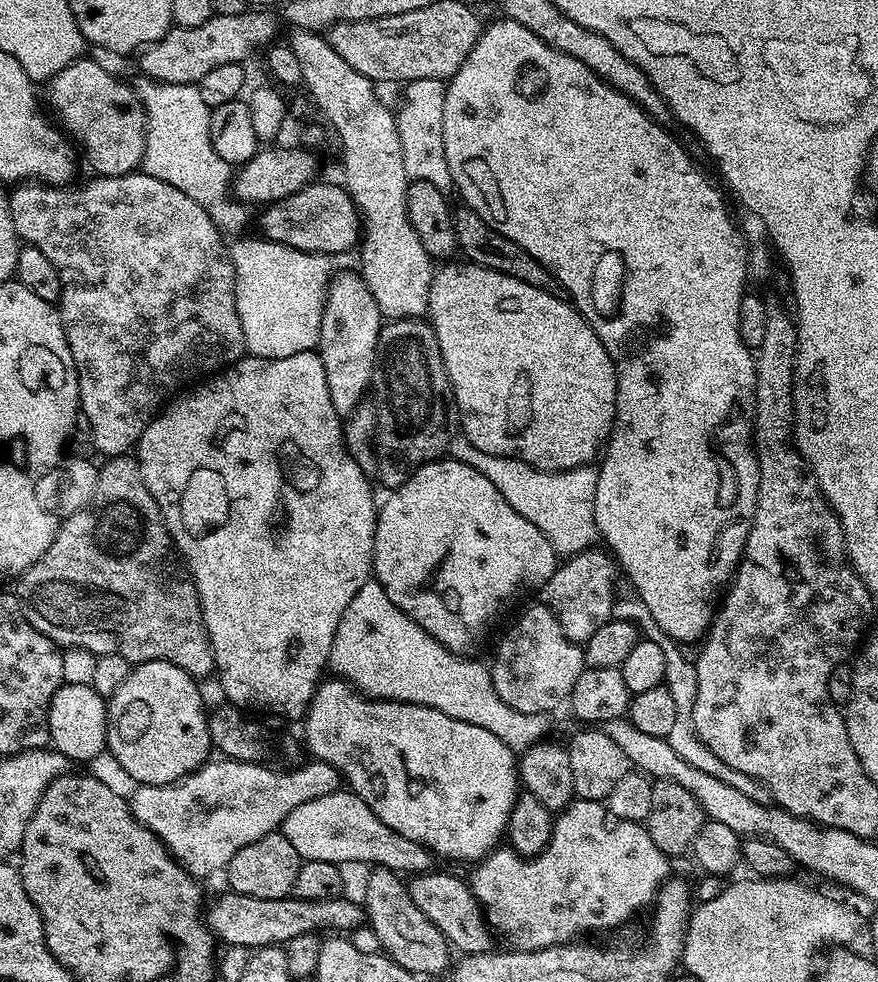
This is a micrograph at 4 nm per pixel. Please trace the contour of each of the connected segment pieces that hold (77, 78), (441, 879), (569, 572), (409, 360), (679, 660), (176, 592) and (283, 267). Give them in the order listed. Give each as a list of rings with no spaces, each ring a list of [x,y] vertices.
[[[88,59],[75,60],[66,66],[66,70],[46,81],[48,104],[53,112],[51,115],[75,141],[83,159],[84,156],[88,159],[97,175],[124,176],[144,162],[144,147],[148,137],[144,107],[131,83],[123,84],[115,80],[98,61]]]
[[[433,870],[413,875],[407,881],[407,885],[414,906],[418,906],[418,910],[422,910],[422,914],[426,914],[426,918],[430,918],[430,922],[434,922],[438,930],[442,930],[449,945],[457,953],[493,951],[494,932],[488,927],[484,910],[480,907],[480,902],[472,892],[471,883],[467,879],[459,880],[448,872]]]
[[[593,546],[585,549],[574,556],[569,556],[554,570],[554,574],[548,579],[546,585],[546,593],[548,599],[546,604],[552,609],[554,615],[557,616],[558,622],[561,623],[562,630],[565,631],[566,638],[574,643],[583,645],[590,638],[590,634],[595,634],[598,626],[608,623],[613,619],[612,599],[616,596],[616,572],[618,576],[618,565],[607,551],[601,550],[599,547]]]
[[[427,319],[419,320],[388,320],[380,329],[378,346],[376,347],[376,374],[374,377],[374,403],[376,406],[376,457],[378,458],[378,470],[376,476],[385,484],[385,489],[391,490],[401,488],[406,481],[418,471],[423,464],[428,464],[432,460],[441,459],[447,453],[450,442],[456,434],[461,431],[460,411],[456,405],[456,395],[452,389],[450,378],[446,374],[446,366],[442,362],[442,350],[438,346],[438,338],[434,334],[431,323]]]
[[[657,631],[654,639],[658,642],[658,646],[662,646],[662,654],[666,657],[664,684],[674,698],[677,713],[674,726],[667,739],[670,742],[670,747],[674,749],[674,754],[678,754],[678,758],[682,758],[682,762],[690,762],[690,766],[698,766],[698,770],[702,770],[703,773],[726,782],[726,786],[734,786],[738,790],[742,790],[742,794],[752,796],[753,789],[757,787],[756,780],[750,778],[750,774],[742,774],[742,770],[734,770],[734,766],[726,766],[726,762],[722,762],[722,758],[718,758],[718,754],[714,754],[706,746],[706,742],[702,742],[702,738],[698,738],[698,734],[694,730],[692,715],[694,714],[694,702],[698,698],[698,670],[695,663],[690,659],[690,656],[684,653],[687,651],[681,647],[678,641],[670,638],[664,632]]]
[[[125,454],[105,459],[103,463],[98,474],[98,486],[94,486],[94,498],[90,498],[90,502],[85,508],[78,510],[61,523],[60,529],[56,531],[54,542],[50,542],[50,550],[46,550],[46,554],[42,554],[42,558],[38,558],[38,562],[31,564],[18,577],[18,583],[15,585],[17,588],[14,588],[14,592],[20,598],[20,605],[24,607],[26,618],[38,631],[46,634],[46,638],[50,638],[55,644],[64,648],[81,648],[92,652],[95,656],[122,654],[122,658],[126,658],[134,666],[145,664],[151,660],[165,660],[186,670],[186,674],[190,674],[194,678],[211,677],[216,667],[216,659],[212,653],[210,638],[202,618],[198,590],[191,578],[186,578],[181,557],[177,553],[176,545],[172,542],[172,535],[168,532],[168,527],[164,525],[163,514],[158,510],[158,502],[154,502],[150,490],[146,490],[140,461],[136,459],[135,455]]]
[[[263,238],[244,239],[233,239],[230,251],[245,349],[253,356],[271,360],[313,351],[320,343],[324,298],[334,275],[333,257],[294,250]]]

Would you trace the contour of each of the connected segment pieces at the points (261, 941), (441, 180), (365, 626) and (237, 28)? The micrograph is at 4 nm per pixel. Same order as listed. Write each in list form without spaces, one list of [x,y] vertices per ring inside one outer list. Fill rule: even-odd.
[[[231,890],[224,893],[206,908],[208,931],[217,941],[233,944],[236,948],[271,948],[287,946],[302,934],[348,934],[352,929],[361,927],[362,908],[359,903],[344,896],[329,900],[297,900],[285,898],[250,898],[250,894],[238,894]]]
[[[409,80],[403,85],[404,101],[395,109],[396,125],[402,142],[402,162],[409,181],[421,180],[438,186],[445,194],[453,191],[450,166],[446,162],[446,146],[442,142],[442,110],[445,81]]]
[[[370,578],[366,581],[366,583],[362,586],[362,590],[358,590],[358,594],[354,594],[354,598],[350,598],[350,606],[346,606],[346,610],[342,610],[342,619],[338,622],[338,630],[334,630],[334,646],[330,650],[330,654],[328,655],[328,668],[331,669],[339,679],[347,680],[349,684],[352,685],[353,688],[356,689],[357,692],[373,699],[373,700],[405,700],[408,704],[421,704],[422,706],[430,706],[434,710],[442,710],[442,714],[450,714],[450,718],[458,718],[458,722],[470,722],[470,726],[482,726],[482,730],[490,730],[490,734],[494,734],[494,738],[499,738],[502,742],[506,742],[506,746],[512,749],[513,753],[516,754],[523,754],[527,751],[528,748],[531,748],[532,745],[541,743],[545,739],[544,736],[548,732],[548,719],[549,717],[545,715],[545,713],[519,713],[518,710],[514,710],[513,706],[508,706],[506,702],[502,700],[498,696],[497,690],[495,690],[494,682],[492,681],[492,673],[490,671],[489,665],[487,663],[479,664],[478,661],[472,660],[476,658],[469,658],[467,655],[464,654],[457,654],[452,652],[446,646],[442,646],[442,642],[438,642],[434,639],[430,634],[426,634],[426,630],[422,630],[422,626],[418,626],[418,622],[414,622],[414,618],[410,618],[406,613],[402,610],[398,610],[398,606],[394,606],[394,602],[390,602],[389,596],[386,594],[386,590],[382,590],[382,586],[380,585],[377,580],[374,578]]]
[[[247,10],[229,16],[214,14],[202,22],[202,26],[173,26],[158,42],[147,45],[139,53],[140,68],[144,71],[141,73],[159,84],[199,85],[200,80],[217,66],[244,64],[247,56],[254,55],[259,48],[267,49],[277,39],[276,20],[272,14],[268,10]]]

